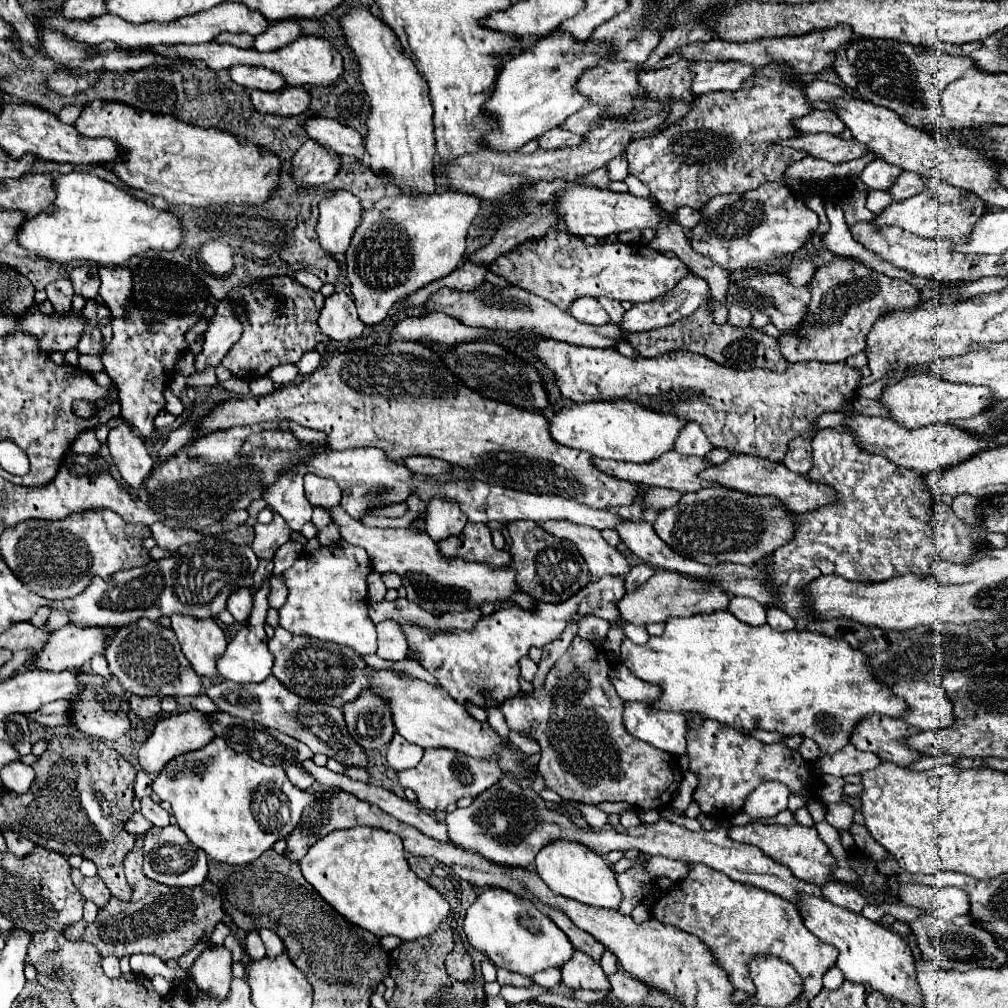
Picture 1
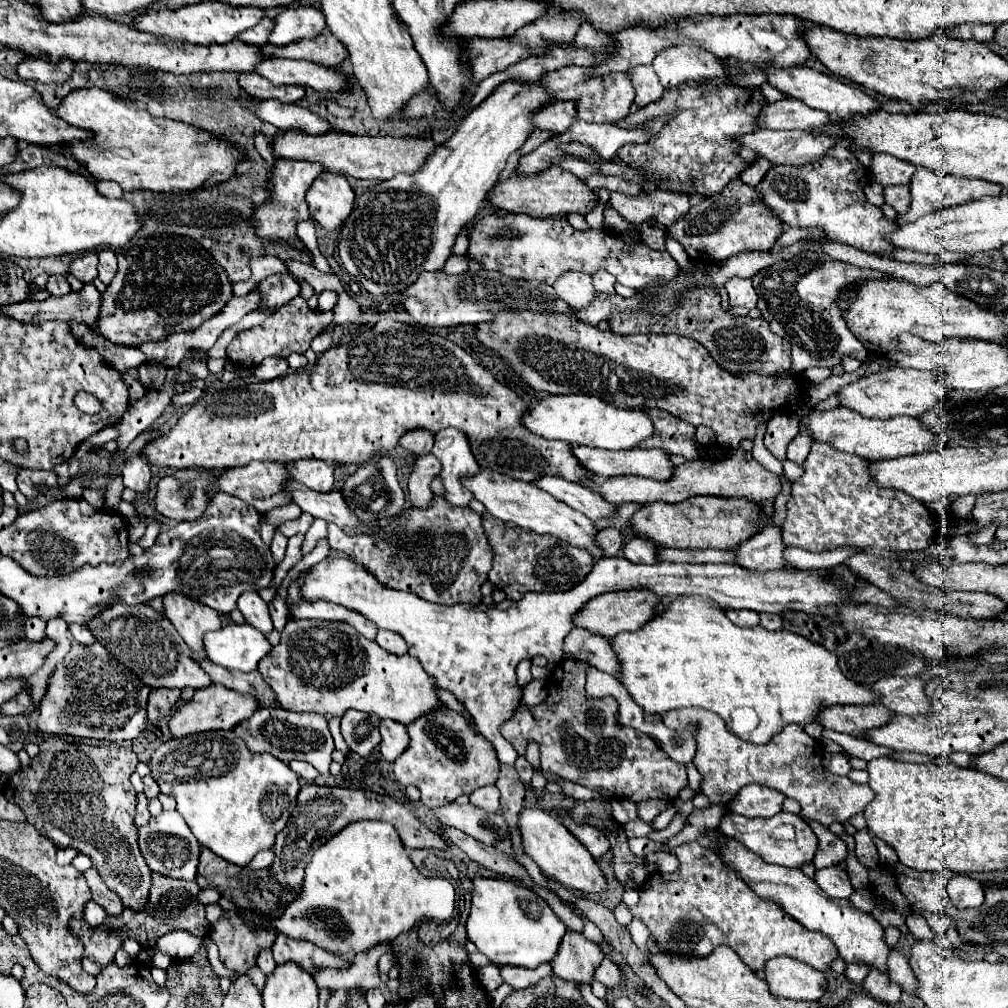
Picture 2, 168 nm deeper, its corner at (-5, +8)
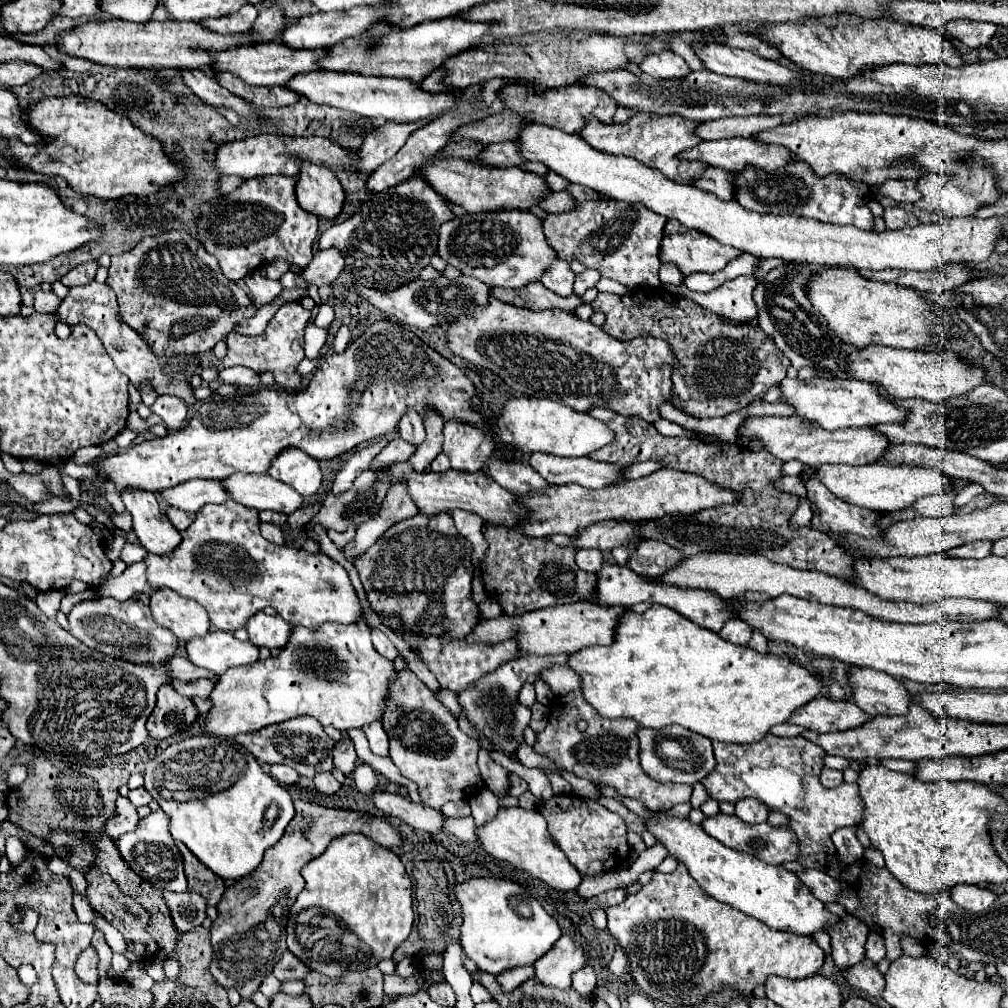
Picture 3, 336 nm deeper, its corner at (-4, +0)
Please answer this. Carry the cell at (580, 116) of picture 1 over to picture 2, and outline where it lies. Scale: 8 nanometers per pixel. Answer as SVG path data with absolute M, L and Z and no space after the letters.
M553 102L535 114L535 126L541 130L549 130L553 134L563 134L577 118L577 104L575 102Z

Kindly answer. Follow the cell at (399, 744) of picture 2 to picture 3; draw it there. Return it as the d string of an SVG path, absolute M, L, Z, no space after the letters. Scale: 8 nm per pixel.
M372 722L370 726L362 726L368 742L370 742L370 750L376 754L376 756L386 756L388 754L388 736L382 728L380 722Z

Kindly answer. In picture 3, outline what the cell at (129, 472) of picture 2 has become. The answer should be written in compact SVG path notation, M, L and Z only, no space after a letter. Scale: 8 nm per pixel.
M124 490L122 500L126 510L132 514L134 534L146 552L166 556L178 546L182 536L162 514L160 504L152 492Z

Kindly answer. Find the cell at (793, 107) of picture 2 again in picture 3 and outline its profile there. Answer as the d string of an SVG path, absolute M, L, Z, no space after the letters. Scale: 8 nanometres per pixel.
M732 116L732 118L720 118L712 122L704 122L696 126L694 134L698 134L700 140L720 140L720 138L750 138L762 130L770 130L774 126L782 124L780 116Z

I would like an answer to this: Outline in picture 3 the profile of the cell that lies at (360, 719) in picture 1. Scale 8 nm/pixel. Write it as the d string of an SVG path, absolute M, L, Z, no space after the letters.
M344 736L340 742L336 742L332 754L334 754L334 766L342 774L350 774L356 768L356 752L354 752L354 746L348 736Z

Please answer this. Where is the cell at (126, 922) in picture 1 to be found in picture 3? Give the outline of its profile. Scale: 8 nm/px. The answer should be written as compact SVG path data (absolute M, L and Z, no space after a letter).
M88 946L76 960L74 964L74 972L78 974L78 978L86 984L98 984L98 970L96 970L96 964L98 964L98 956L94 952L92 946Z

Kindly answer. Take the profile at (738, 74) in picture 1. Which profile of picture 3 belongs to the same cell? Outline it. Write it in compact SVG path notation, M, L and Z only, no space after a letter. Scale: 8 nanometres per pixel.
M662 50L662 52L654 52L648 54L648 58L644 58L638 68L658 80L664 78L684 78L686 74L690 74L690 68L686 64L686 60L678 54L674 54L672 50Z

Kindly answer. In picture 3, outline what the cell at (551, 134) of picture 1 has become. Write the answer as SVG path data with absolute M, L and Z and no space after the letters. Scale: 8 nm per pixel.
M498 142L498 144L488 144L488 148L482 150L480 154L484 164L498 166L498 168L510 168L510 166L520 166L526 160L518 152L516 142Z

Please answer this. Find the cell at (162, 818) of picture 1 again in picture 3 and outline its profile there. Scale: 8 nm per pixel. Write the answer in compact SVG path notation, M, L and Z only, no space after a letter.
M137 788L128 792L128 800L136 808L140 808L140 806L148 806L152 802L152 796L146 792L145 788Z

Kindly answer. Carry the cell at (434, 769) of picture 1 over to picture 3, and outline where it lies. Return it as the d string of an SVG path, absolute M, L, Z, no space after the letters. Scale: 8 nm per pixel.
M410 670L398 672L394 686L390 686L390 694L386 714L380 718L390 740L388 756L402 776L416 782L422 804L440 810L442 804L450 800L466 800L476 794L484 786L476 764L480 744L458 728L450 710L438 702L436 694Z

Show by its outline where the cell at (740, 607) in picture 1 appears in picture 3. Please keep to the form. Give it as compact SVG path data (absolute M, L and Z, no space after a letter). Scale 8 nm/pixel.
M730 618L726 620L726 624L722 626L722 630L718 632L718 636L722 636L724 640L732 642L732 644L738 644L738 646L746 646L750 642L750 636L752 636L752 630L748 628L746 622L738 622L738 618Z

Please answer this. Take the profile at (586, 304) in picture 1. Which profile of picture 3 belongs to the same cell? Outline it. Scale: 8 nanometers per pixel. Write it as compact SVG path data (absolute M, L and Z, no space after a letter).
M558 260L554 262L554 266L550 266L550 270L546 270L546 274L542 274L540 282L558 296L570 296L574 284L574 272L570 270L568 262Z

